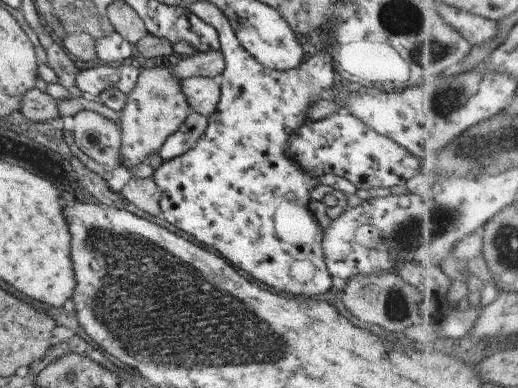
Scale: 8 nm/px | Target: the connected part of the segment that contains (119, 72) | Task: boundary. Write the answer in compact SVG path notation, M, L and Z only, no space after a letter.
M122 63L121 66L115 67L99 66L80 71L73 88L79 94L93 99L97 99L103 90L111 86L128 95L135 88L139 75L139 69L131 64L127 66Z

